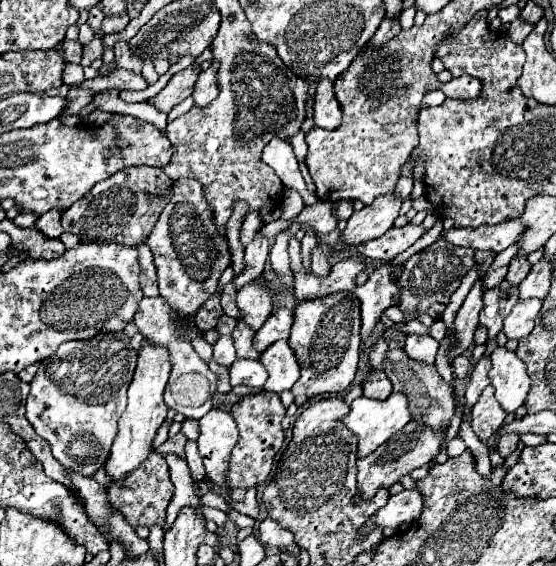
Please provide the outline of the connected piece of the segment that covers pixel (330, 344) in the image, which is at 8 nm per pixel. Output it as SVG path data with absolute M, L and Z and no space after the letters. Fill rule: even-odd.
M340 291L312 301L300 301L294 309L294 325L288 343L292 345L302 375L292 387L294 403L300 407L308 399L324 393L344 391L356 377L358 347L360 347L360 301L354 293ZM324 343L324 351L322 351Z

